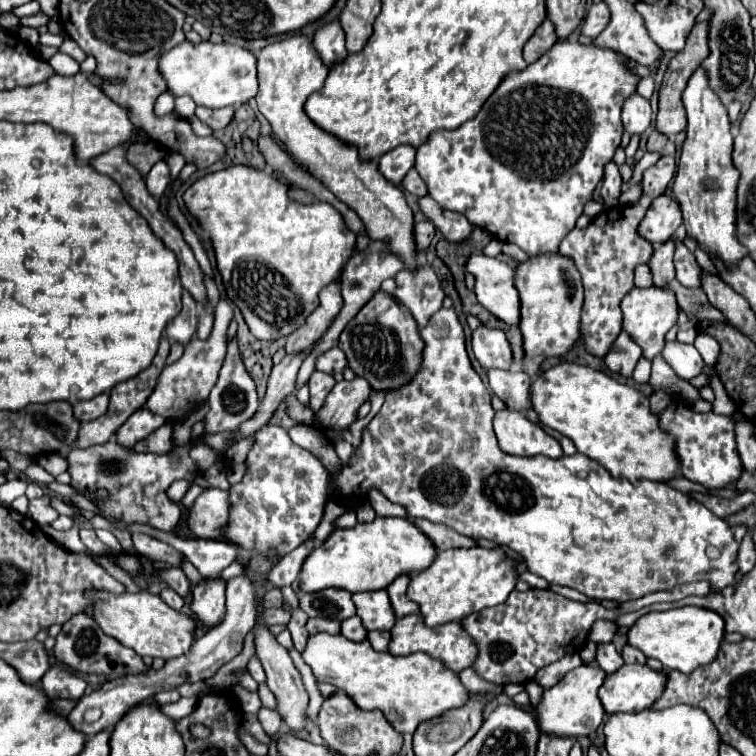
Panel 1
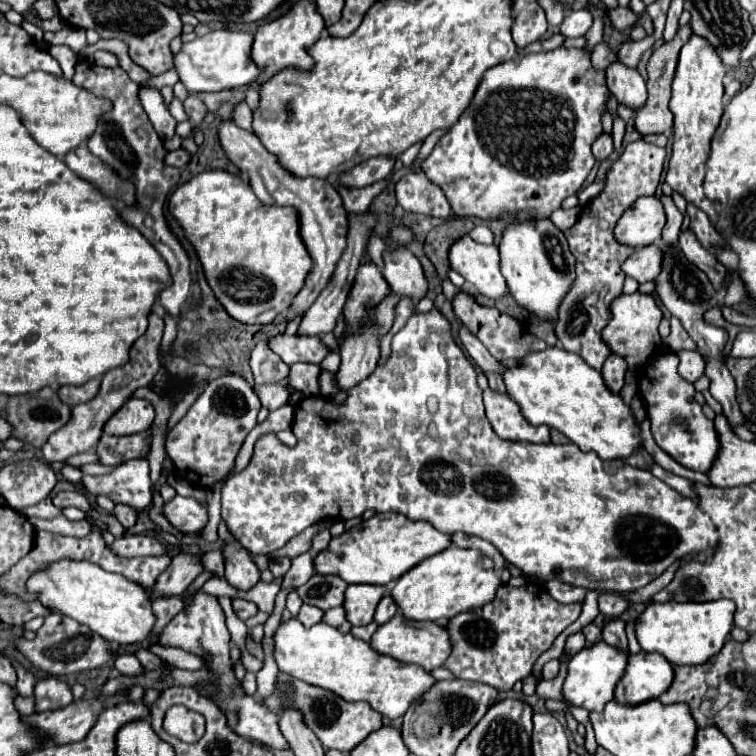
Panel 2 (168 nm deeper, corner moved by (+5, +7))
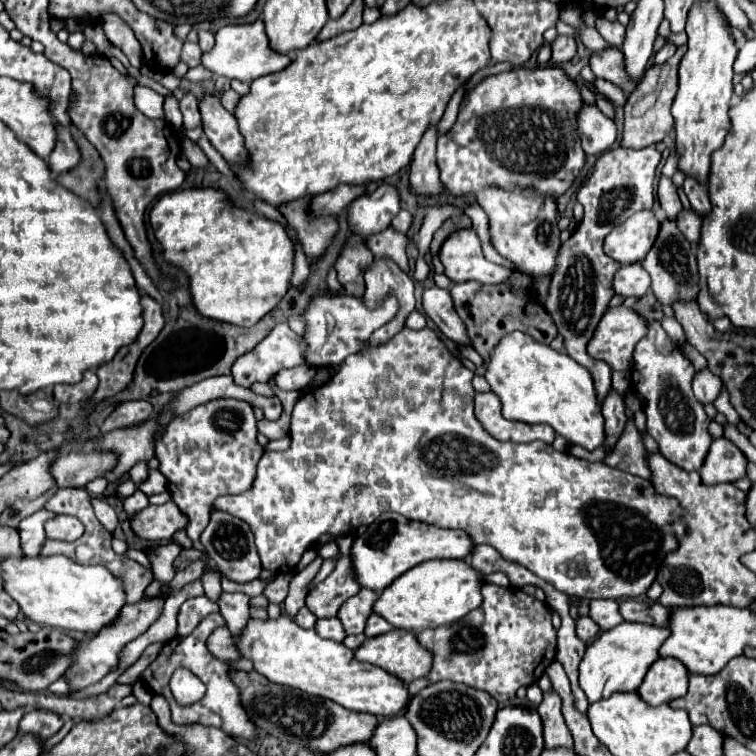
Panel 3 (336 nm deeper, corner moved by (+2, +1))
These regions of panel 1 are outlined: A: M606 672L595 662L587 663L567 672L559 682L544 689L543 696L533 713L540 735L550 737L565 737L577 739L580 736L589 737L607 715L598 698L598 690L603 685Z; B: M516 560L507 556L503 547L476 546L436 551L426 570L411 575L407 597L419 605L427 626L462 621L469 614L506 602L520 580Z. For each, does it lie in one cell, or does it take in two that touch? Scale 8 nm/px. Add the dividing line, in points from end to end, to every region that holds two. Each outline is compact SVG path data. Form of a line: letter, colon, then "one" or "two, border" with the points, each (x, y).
A: one
B: one

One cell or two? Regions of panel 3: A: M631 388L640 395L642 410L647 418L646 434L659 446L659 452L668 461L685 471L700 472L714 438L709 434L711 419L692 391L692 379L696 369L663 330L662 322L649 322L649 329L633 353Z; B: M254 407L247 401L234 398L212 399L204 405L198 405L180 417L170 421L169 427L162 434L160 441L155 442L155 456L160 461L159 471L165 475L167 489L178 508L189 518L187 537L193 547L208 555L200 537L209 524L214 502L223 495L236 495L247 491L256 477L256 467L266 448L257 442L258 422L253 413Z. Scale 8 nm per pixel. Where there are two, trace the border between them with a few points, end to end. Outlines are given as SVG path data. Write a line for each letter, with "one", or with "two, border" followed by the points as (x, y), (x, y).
A: one
B: one

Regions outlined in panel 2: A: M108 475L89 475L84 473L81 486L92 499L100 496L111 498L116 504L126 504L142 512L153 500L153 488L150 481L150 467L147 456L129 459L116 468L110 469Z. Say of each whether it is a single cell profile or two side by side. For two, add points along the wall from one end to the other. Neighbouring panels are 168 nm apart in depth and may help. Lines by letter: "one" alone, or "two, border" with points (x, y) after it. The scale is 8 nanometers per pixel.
A: one

